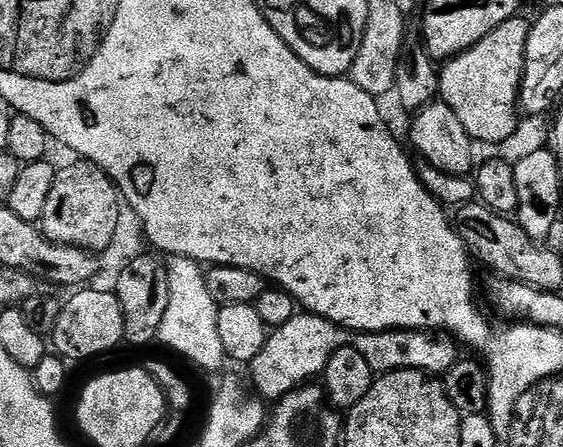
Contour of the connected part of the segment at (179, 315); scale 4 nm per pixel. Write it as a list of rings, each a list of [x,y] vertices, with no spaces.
[[[172,256],[167,263],[167,313],[163,313],[160,342],[166,343],[177,355],[205,371],[217,371],[227,363],[223,341],[219,337],[219,310],[215,297],[207,289],[202,264],[187,257]]]

